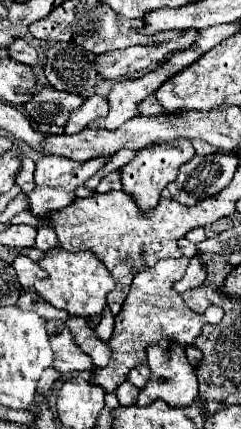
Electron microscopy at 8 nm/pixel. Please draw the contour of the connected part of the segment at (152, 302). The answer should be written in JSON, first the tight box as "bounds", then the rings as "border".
{"bounds":[93,258,224,392],"border":[[[177,258],[177,260],[159,260],[153,268],[143,270],[135,274],[135,280],[131,284],[131,290],[125,298],[123,310],[119,316],[115,316],[115,330],[109,338],[111,348],[111,360],[105,368],[93,370],[95,384],[103,386],[107,392],[113,392],[119,384],[127,380],[127,374],[131,368],[145,364],[145,350],[147,346],[159,342],[159,340],[175,340],[181,346],[191,346],[193,340],[199,336],[201,326],[205,323],[218,324],[224,316],[224,311],[219,306],[210,306],[202,315],[193,312],[185,302],[181,300],[179,292],[173,290],[173,284],[183,276],[189,260]]]}

